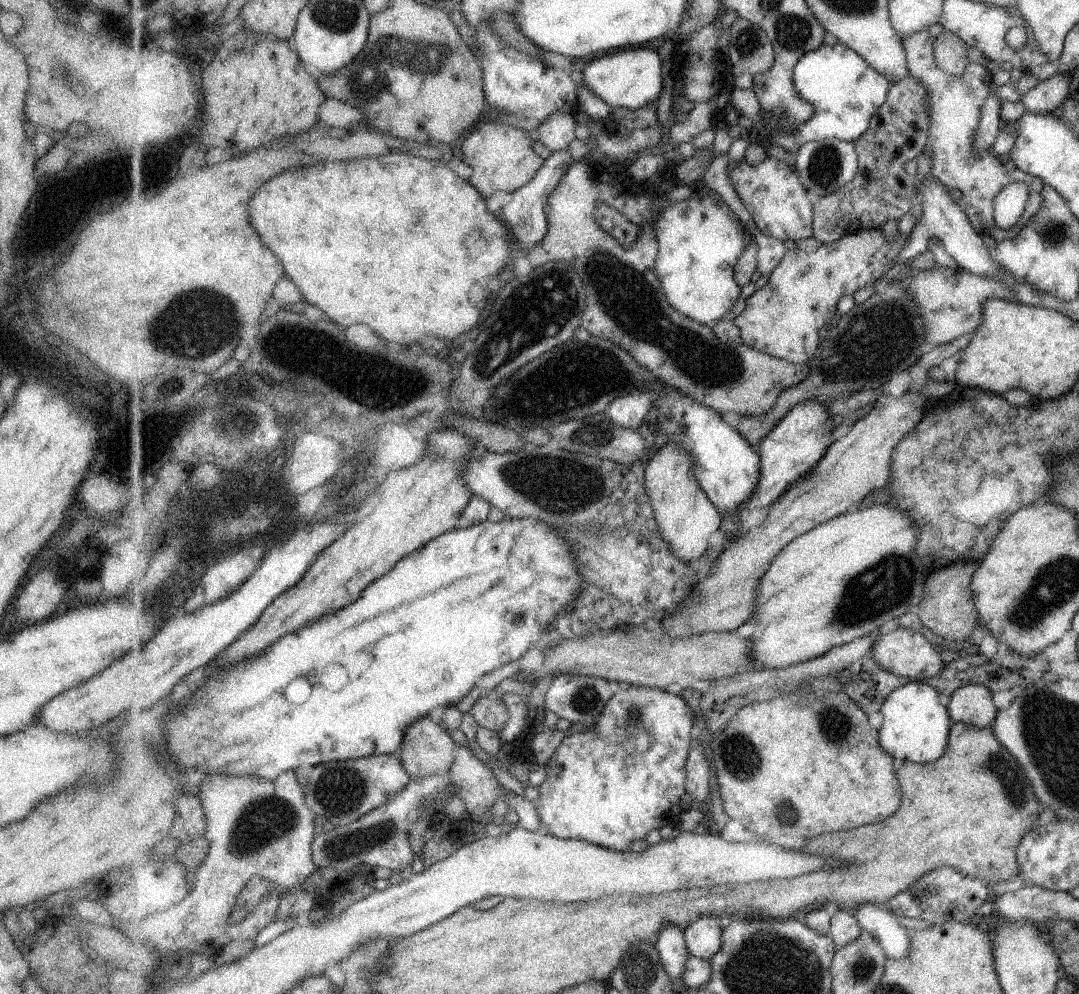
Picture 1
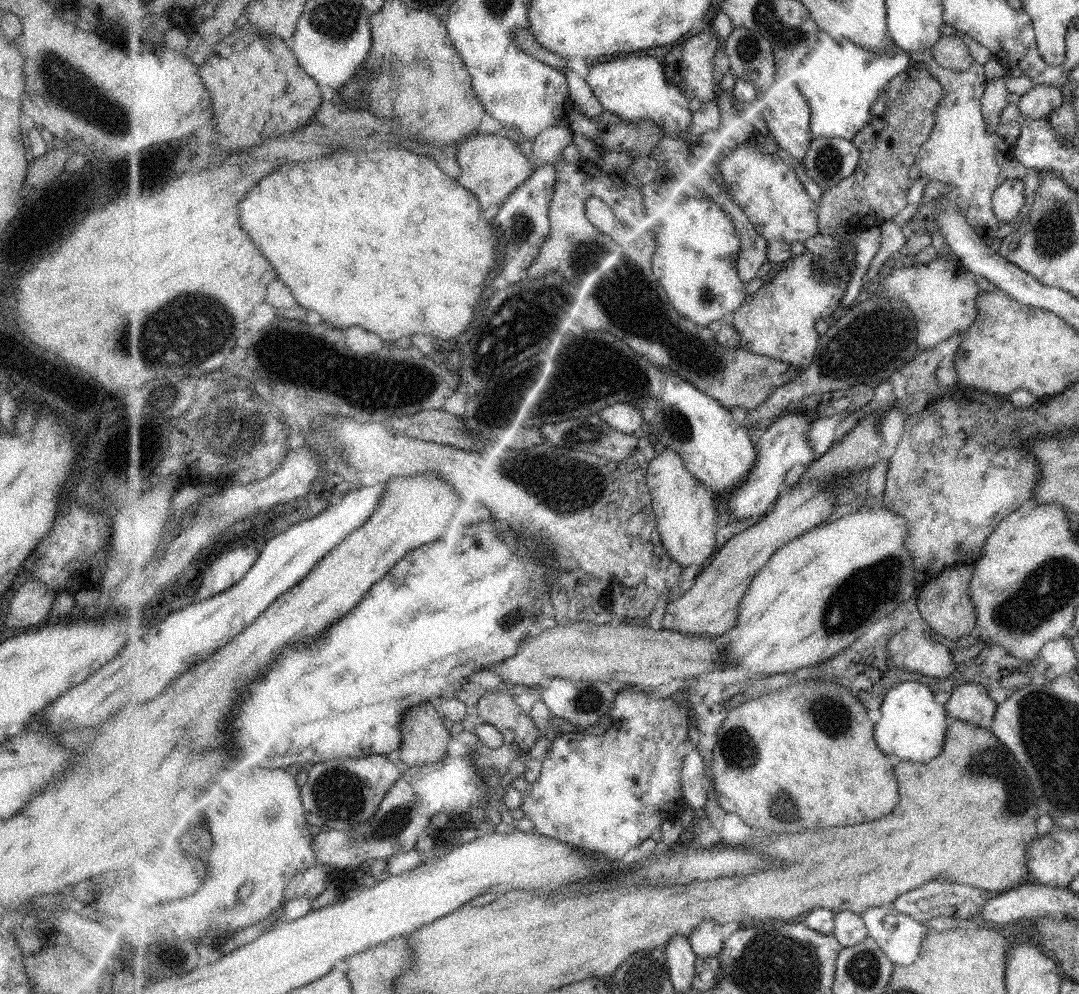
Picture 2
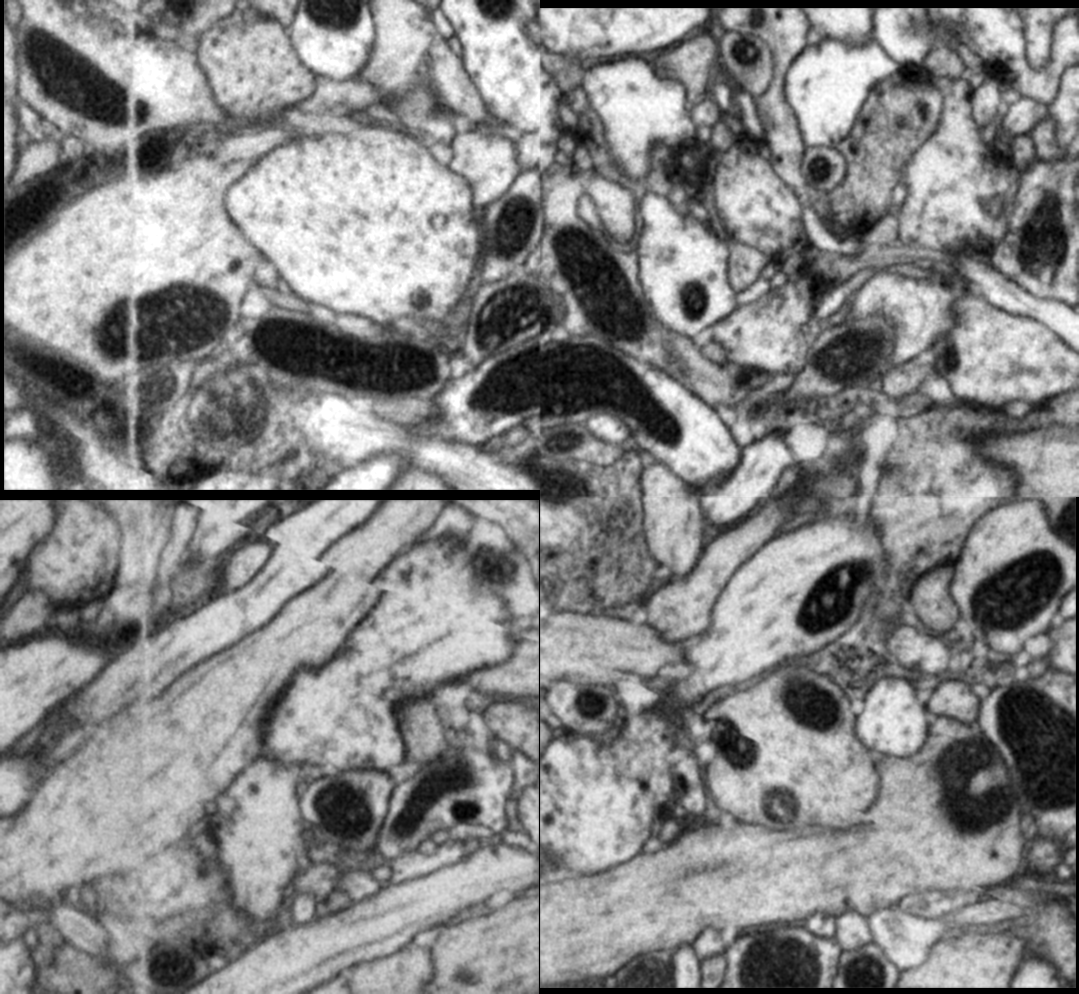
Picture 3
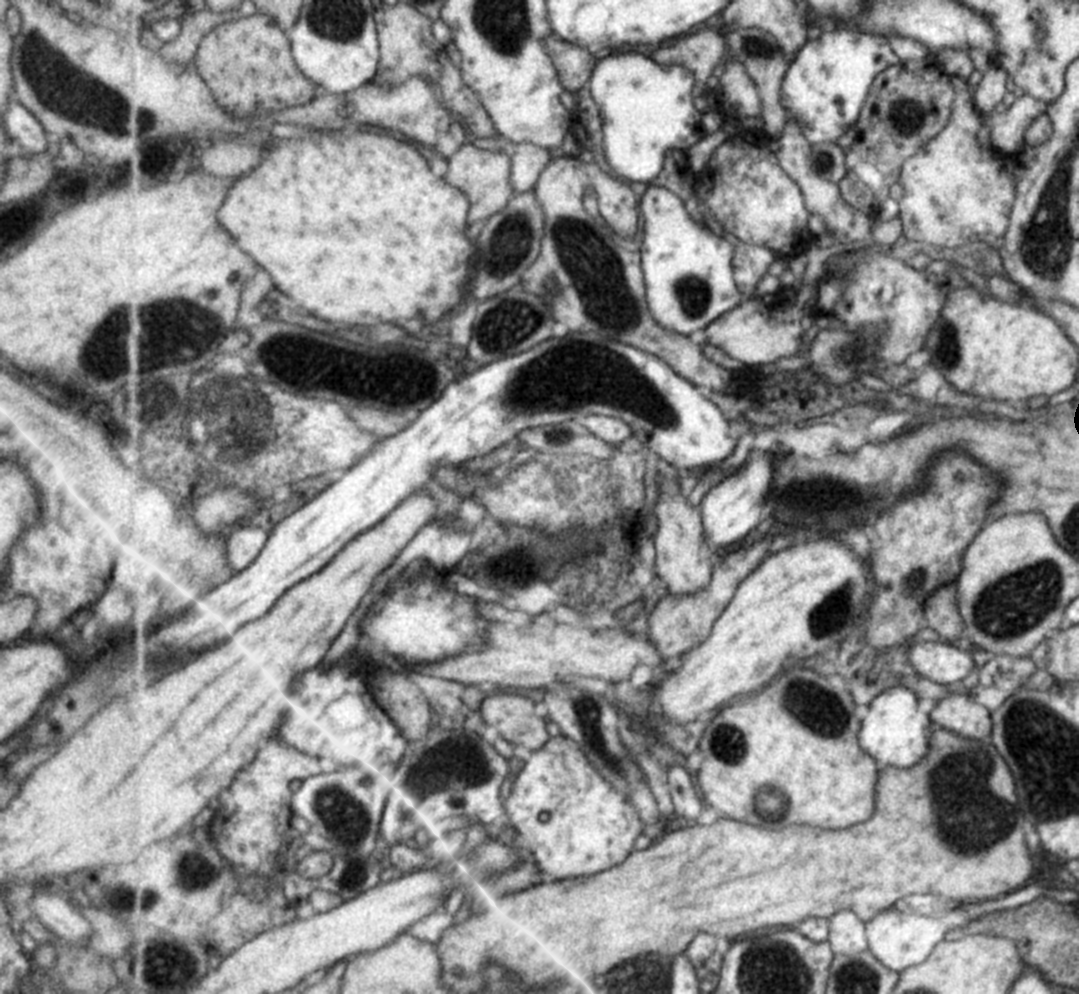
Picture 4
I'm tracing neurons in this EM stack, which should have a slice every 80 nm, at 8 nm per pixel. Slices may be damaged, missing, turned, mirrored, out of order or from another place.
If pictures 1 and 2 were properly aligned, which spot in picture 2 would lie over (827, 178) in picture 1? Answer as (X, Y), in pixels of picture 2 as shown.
(829, 175)

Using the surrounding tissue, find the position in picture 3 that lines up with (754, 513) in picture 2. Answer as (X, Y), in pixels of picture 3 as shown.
(741, 506)

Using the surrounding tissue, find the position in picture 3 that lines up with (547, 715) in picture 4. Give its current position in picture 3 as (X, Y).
(553, 714)

